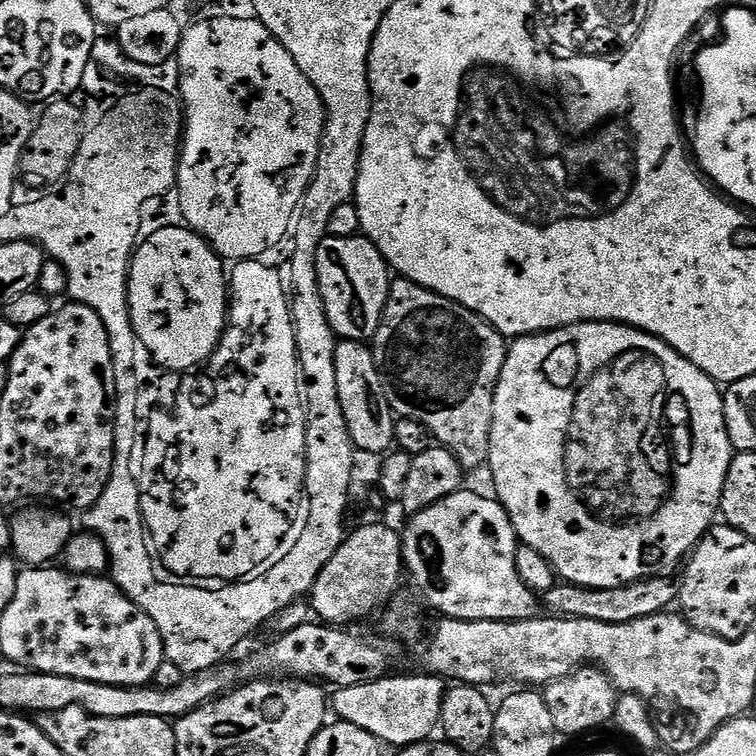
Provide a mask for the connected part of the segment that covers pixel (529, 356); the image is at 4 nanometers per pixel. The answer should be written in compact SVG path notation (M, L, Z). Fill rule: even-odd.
M591 320L585 324L571 324L565 328L555 328L553 332L538 332L535 336L521 336L511 341L508 357L502 366L502 374L498 378L498 386L494 394L492 429L490 430L486 468L487 471L492 471L492 484L496 487L496 492L494 491L495 499L499 500L500 505L506 510L506 514L516 531L517 541L520 544L530 546L530 550L538 550L538 554L542 554L542 558L546 558L546 562L550 562L550 566L556 571L557 577L563 583L577 584L580 588L625 588L628 584L636 584L639 580L648 580L651 576L662 576L671 573L673 571L671 568L680 559L681 563L691 553L692 549L699 544L702 537L708 533L709 528L713 527L714 521L717 519L720 511L722 490L726 486L726 474L730 470L730 462L733 455L734 449L730 442L730 434L726 426L726 418L724 417L724 392L721 385L711 380L702 370L698 370L698 366L694 366L694 362L690 362L686 358L679 356L667 342L660 340L656 336L652 336L649 332L643 332L640 328L633 328L631 324L613 324L611 320ZM627 352L645 352L646 354L650 354L654 358L658 358L658 362L662 362L662 366L666 370L666 424L667 427L672 427L670 451L674 457L674 467L670 477L668 498L653 516L649 516L646 520L615 524L593 512L580 499L574 489L569 486L568 471L564 465L564 447L568 444L568 427L570 426L570 418L574 410L578 385L585 384L595 372L601 372L606 365L614 363L618 357Z

